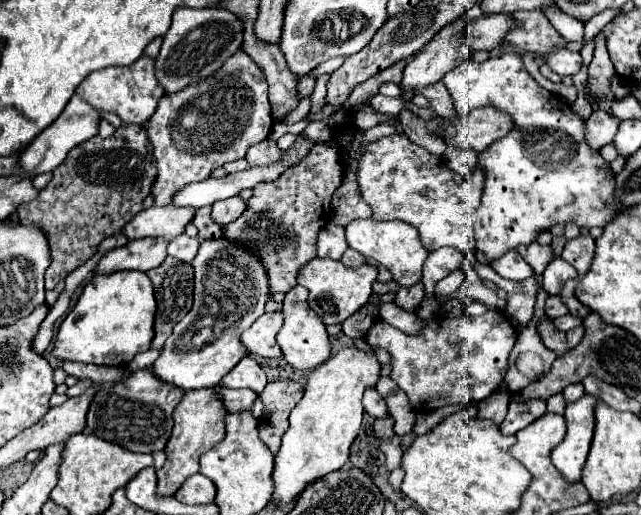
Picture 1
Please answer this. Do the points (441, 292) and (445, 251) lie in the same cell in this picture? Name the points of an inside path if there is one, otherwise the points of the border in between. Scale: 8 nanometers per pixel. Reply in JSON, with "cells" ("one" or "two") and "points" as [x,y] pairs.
{"cells":"two","points":[[435,297],[436,284],[440,280],[442,280],[442,278],[448,276],[450,272],[453,272],[454,270],[461,268]]}

